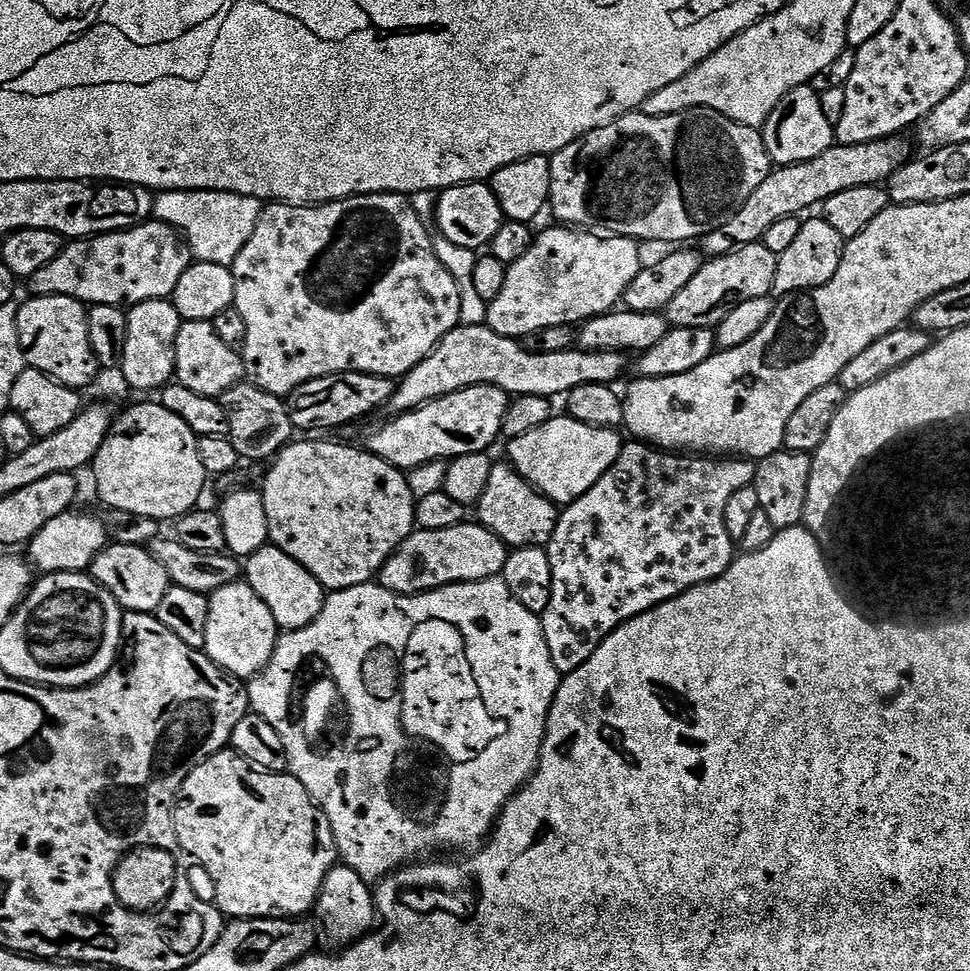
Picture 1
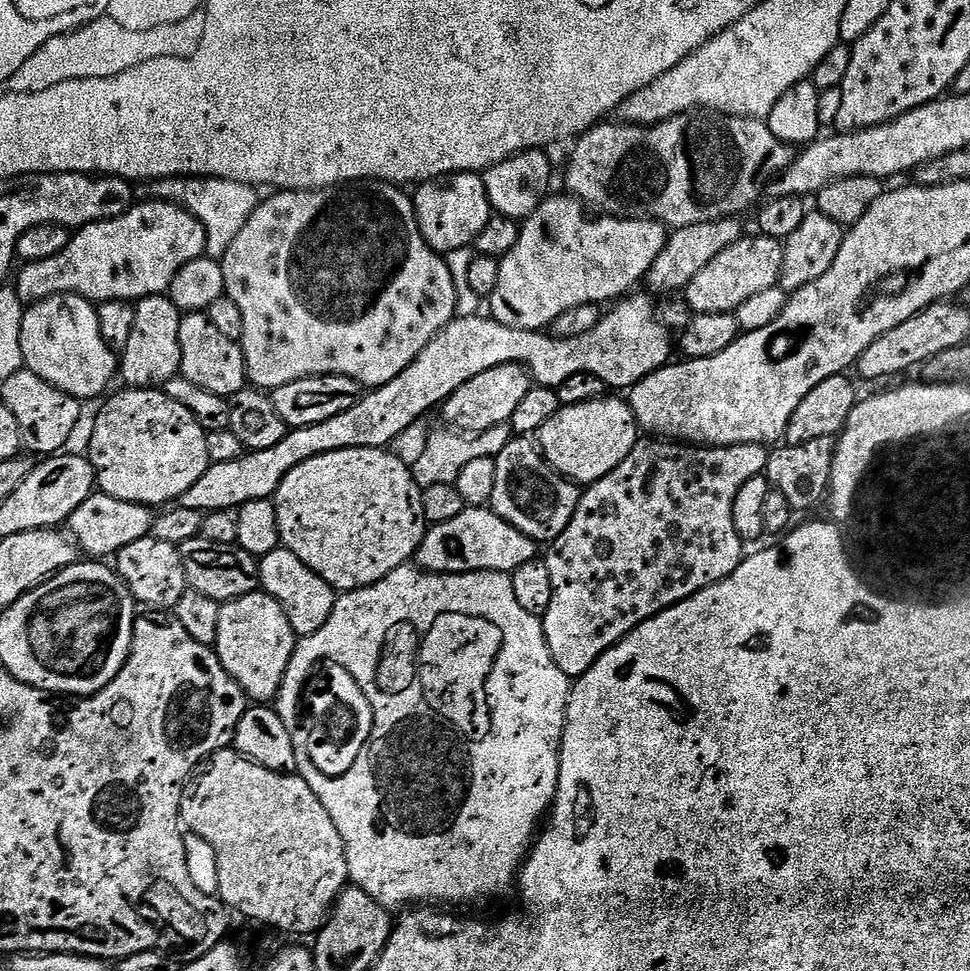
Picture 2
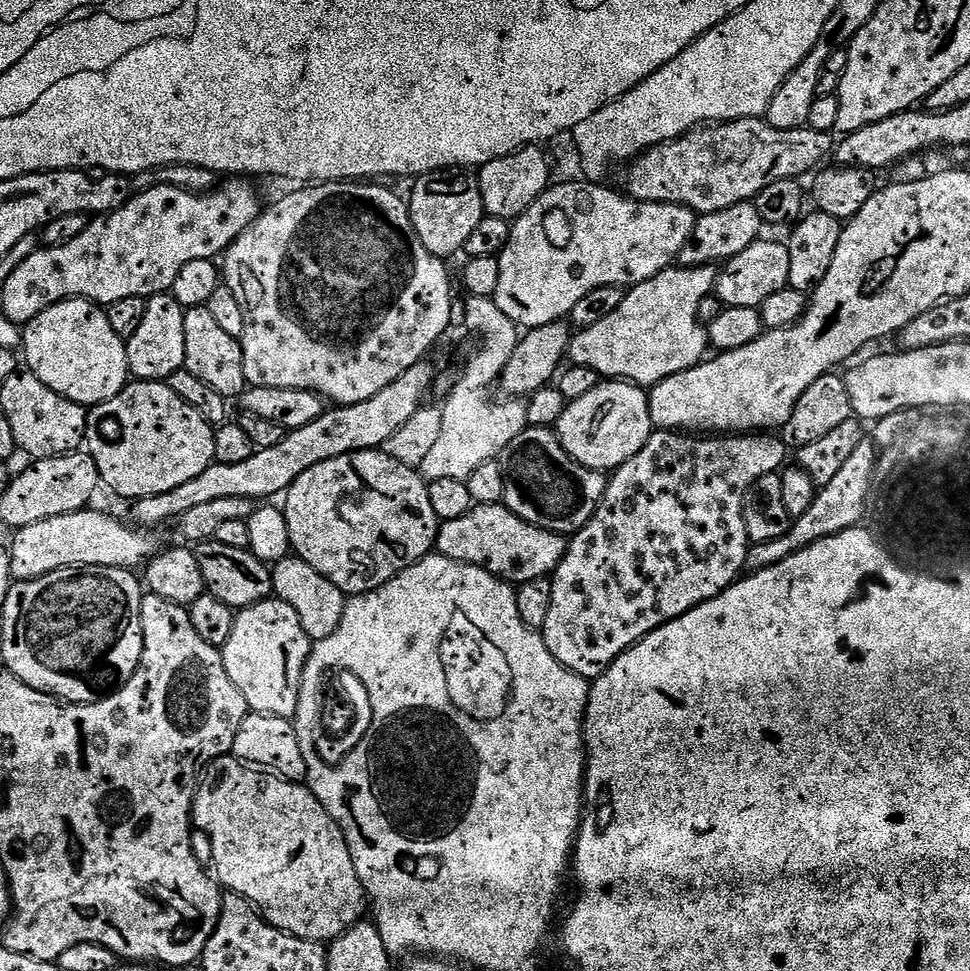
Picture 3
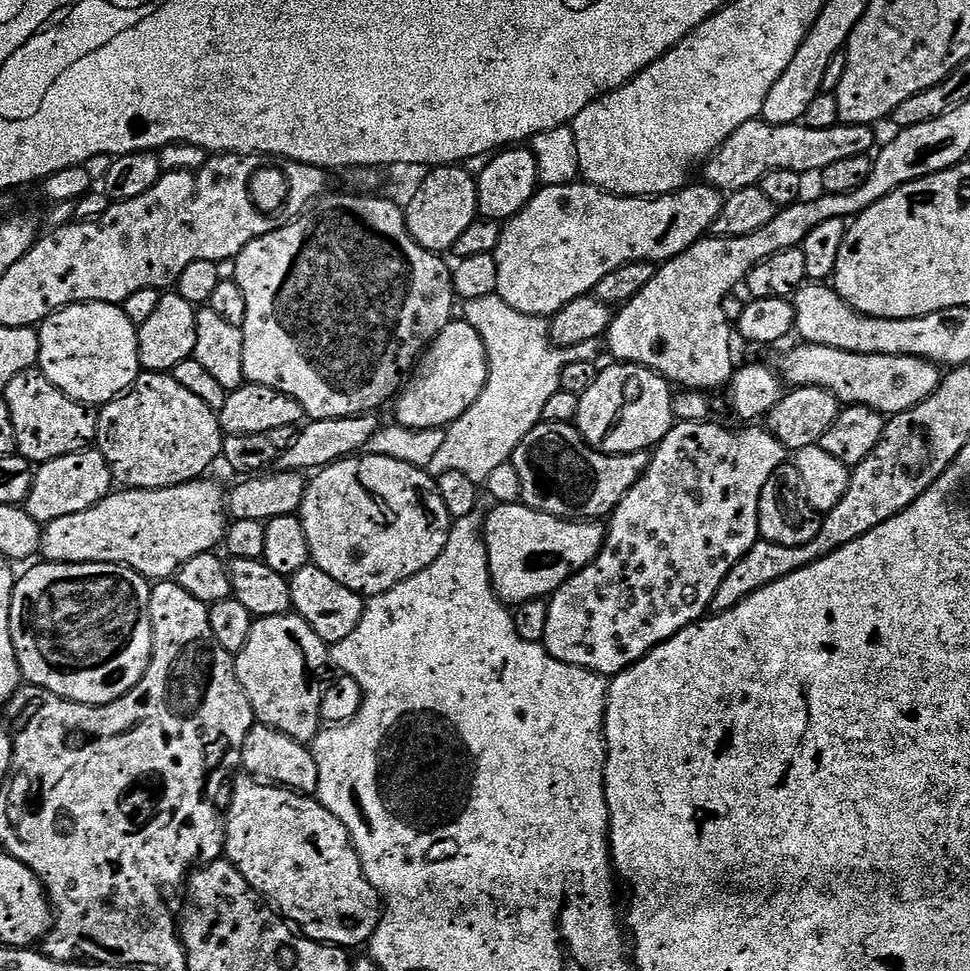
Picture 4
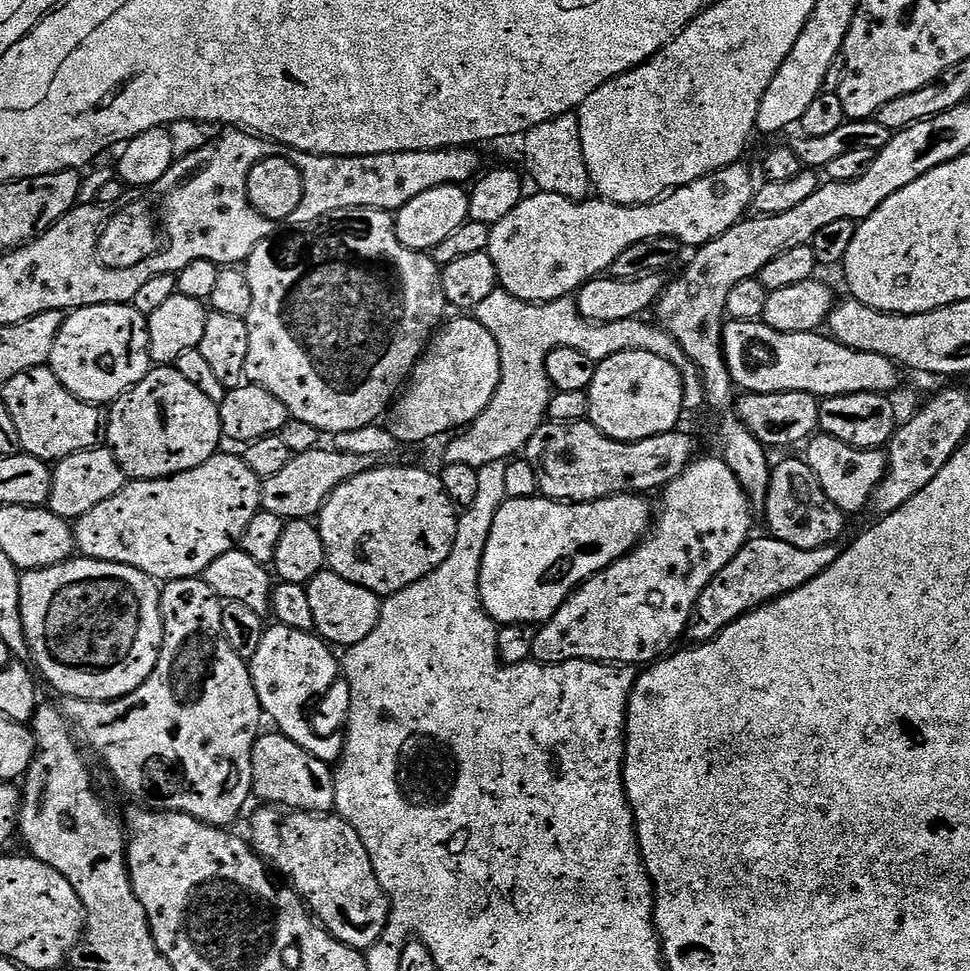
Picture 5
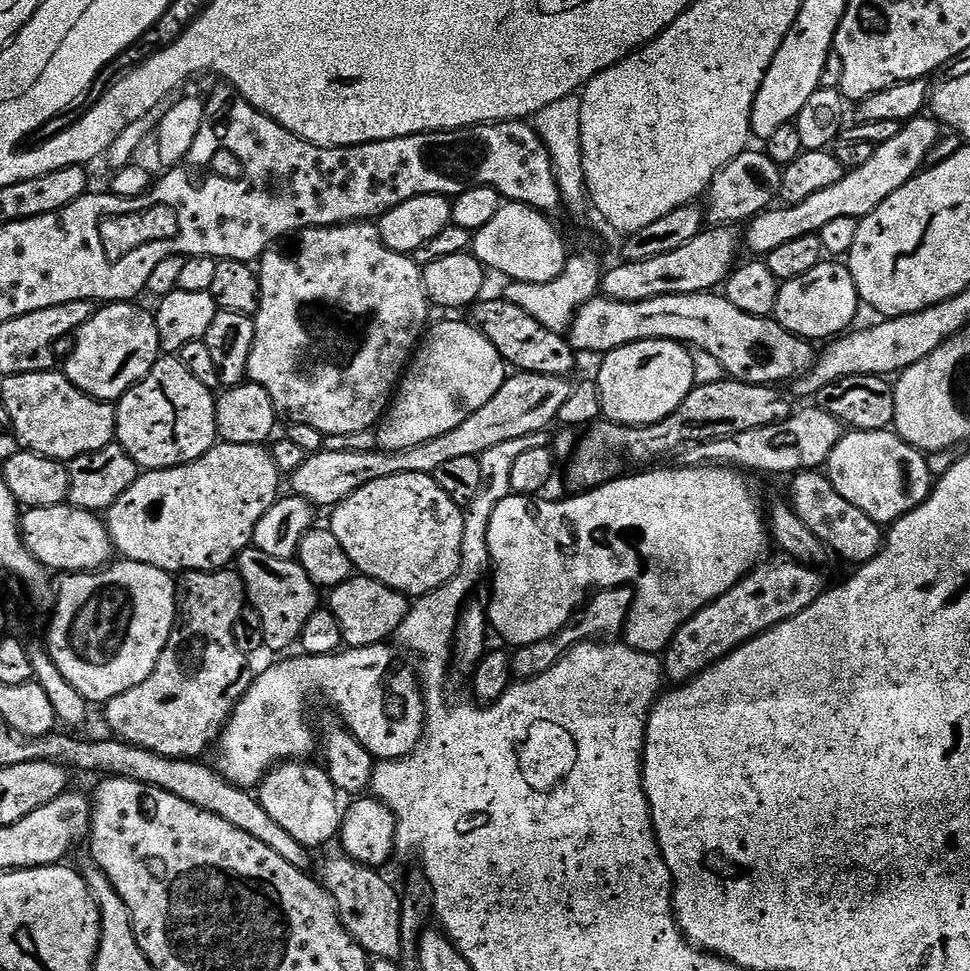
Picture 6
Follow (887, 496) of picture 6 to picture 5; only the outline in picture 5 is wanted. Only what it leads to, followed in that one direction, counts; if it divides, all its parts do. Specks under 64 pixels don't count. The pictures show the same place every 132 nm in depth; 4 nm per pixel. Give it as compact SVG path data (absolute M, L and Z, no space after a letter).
M816 434L807 441L806 459L810 470L818 478L822 490L826 490L826 498L834 502L845 514L860 512L869 507L872 491L878 487L888 473L888 457L878 448L855 448L846 446L846 442L838 442L838 438Z

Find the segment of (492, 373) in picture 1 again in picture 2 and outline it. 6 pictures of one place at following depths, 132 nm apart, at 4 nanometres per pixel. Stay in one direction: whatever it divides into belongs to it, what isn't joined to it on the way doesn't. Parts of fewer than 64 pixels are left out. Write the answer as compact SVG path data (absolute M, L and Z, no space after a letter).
M632 294L621 299L613 307L617 307L613 312L605 311L601 315L598 326L594 326L594 330L590 330L590 334L582 334L578 338L566 338L565 340L557 340L555 336L545 334L540 330L531 332L525 328L506 326L502 322L493 320L488 314L453 318L428 343L426 350L422 350L422 354L418 354L418 358L414 358L414 362L410 362L410 366L406 366L406 370L402 370L402 374L398 374L398 378L386 382L380 388L365 391L361 395L360 401L354 406L350 406L350 410L346 410L346 414L334 414L334 418L326 418L326 422L288 430L276 446L256 452L249 451L247 454L239 456L234 462L209 463L206 474L202 474L202 478L198 478L198 482L194 482L194 486L190 486L190 490L186 490L186 494L180 496L179 507L198 510L205 514L232 512L241 508L246 502L272 500L282 478L286 478L286 474L290 474L290 470L294 470L294 466L306 462L310 458L318 458L318 454L330 454L334 450L346 450L347 448L387 449L394 442L394 438L397 438L398 434L401 434L402 430L406 430L411 423L427 417L427 412L431 408L439 409L444 401L450 399L463 384L470 382L470 378L474 378L478 374L486 374L486 370L490 370L494 366L514 364L526 368L529 376L541 388L560 388L562 382L566 382L566 378L574 378L574 374L594 374L598 378L602 378L602 382L609 389L631 390L639 380L646 378L659 368L665 367L673 359L672 348L674 352L673 337L661 323L657 305L655 303L652 305L653 297L648 294L636 295Z

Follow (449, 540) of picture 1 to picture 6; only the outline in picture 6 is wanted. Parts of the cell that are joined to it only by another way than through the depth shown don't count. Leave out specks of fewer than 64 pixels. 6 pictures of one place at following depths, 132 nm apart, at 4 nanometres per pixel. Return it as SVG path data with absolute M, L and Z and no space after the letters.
M656 466L651 470L640 470L637 476L631 476L631 474L625 474L623 476L617 476L615 480L611 480L608 484L603 484L597 488L590 488L586 492L579 494L572 494L569 500L544 500L545 498L533 498L530 496L518 496L515 494L510 494L502 502L498 502L498 506L494 506L494 510L490 514L490 522L486 529L486 537L488 539L488 558L490 561L491 571L496 571L496 577L492 580L492 601L487 601L486 607L488 610L488 622L493 633L496 632L504 640L509 640L512 646L519 646L522 644L533 644L539 640L548 640L556 633L563 630L568 621L573 619L574 613L585 603L586 597L593 590L603 590L606 588L623 588L625 586L634 586L634 595L632 598L632 608L628 611L628 622L626 625L626 643L629 648L636 648L640 652L650 652L653 654L660 654L667 649L668 645L672 643L676 638L676 631L686 623L690 617L696 612L701 612L705 606L710 602L714 602L718 598L722 598L722 594L726 594L730 591L733 586L737 584L740 580L744 579L753 568L757 567L761 563L762 557L760 555L764 552L764 547L769 547L770 544L770 533L768 530L768 525L766 523L766 512L760 509L760 500L758 497L752 493L752 488L743 480L741 473L739 471L733 470L731 468L689 468L687 466L679 466L680 468L660 468L664 466Z

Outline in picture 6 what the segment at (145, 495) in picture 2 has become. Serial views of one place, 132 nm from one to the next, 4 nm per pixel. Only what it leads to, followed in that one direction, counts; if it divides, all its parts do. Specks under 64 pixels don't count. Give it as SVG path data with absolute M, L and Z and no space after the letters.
M164 354L116 404L116 440L142 470L177 468L202 458L217 443L213 389L202 386L175 355Z

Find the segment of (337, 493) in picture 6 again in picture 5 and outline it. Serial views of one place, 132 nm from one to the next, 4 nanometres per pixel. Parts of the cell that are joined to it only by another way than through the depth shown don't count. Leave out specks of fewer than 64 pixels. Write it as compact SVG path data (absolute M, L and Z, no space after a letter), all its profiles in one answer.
M319 446L308 453L293 455L290 462L274 478L266 478L260 485L260 506L263 511L278 514L286 522L290 520L307 520L319 513L320 507L334 494L342 482L350 482L358 474L377 467L375 456L366 454L342 453L331 447Z

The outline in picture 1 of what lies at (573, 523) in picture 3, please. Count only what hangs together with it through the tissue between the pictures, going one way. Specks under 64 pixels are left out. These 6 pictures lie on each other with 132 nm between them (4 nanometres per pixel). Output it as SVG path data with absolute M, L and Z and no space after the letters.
M507 462L493 463L486 490L474 506L475 519L502 538L509 549L542 548L547 546L554 534L554 526L560 521L561 509L543 496L530 482L521 478Z

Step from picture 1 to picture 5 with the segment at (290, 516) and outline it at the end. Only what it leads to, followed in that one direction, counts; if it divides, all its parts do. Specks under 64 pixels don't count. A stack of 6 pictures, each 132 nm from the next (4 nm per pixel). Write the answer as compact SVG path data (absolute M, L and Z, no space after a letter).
M377 466L368 472L342 482L320 507L318 527L322 546L326 550L327 567L334 574L354 582L374 595L387 598L398 590L406 590L414 582L426 578L450 554L456 541L458 509L444 492L439 475L424 468L383 468Z

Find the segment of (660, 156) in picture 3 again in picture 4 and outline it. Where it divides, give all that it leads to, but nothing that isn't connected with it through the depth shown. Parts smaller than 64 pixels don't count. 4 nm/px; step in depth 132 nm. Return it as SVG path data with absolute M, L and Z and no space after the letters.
M757 118L738 126L717 152L713 152L703 165L703 179L721 193L754 188L760 179L774 170L794 170L801 174L819 174L826 166L845 158L867 156L877 147L877 129L871 124L845 124L839 122L832 129L814 130L803 122L799 124L767 124Z

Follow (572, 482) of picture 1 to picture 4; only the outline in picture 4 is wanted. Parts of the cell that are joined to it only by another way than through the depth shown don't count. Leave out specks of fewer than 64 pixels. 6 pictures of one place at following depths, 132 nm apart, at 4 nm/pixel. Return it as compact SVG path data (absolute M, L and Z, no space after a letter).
M612 362L609 365L609 368L601 367L597 371L594 386L590 386L590 390L579 396L580 405L574 421L577 430L591 448L611 456L655 449L662 442L662 438L666 438L674 423L673 385L652 369L644 368L640 364Z

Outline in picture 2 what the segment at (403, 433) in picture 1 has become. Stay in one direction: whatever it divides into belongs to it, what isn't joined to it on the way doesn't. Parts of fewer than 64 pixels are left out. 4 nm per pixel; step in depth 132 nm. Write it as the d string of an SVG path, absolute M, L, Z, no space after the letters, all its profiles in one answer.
M514 364L494 366L486 370L486 374L478 374L470 378L442 405L444 420L449 429L460 434L479 434L490 430L499 424L511 421L514 409L522 403L522 398L534 387L534 381L528 374L528 369Z

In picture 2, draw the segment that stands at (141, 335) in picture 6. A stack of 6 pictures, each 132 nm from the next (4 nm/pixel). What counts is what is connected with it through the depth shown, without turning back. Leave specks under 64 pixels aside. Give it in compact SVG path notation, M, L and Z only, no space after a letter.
M56 295L25 307L22 318L24 368L81 402L103 397L118 372L117 353L106 346L106 338L98 330L96 310L95 303L81 296Z

